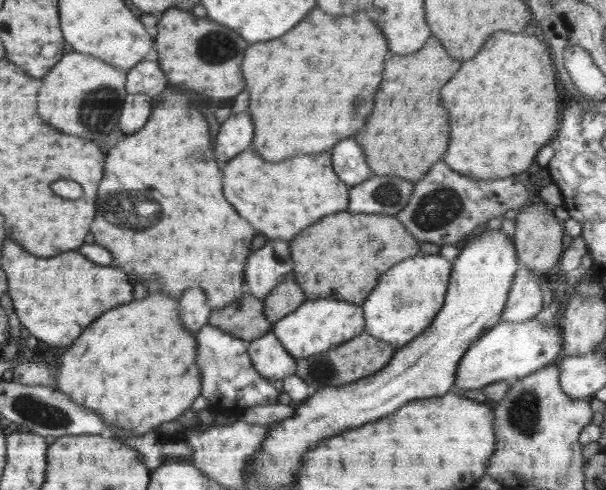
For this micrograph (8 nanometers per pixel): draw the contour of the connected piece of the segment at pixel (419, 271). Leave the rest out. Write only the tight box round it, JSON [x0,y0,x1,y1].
[362,253,452,350]

